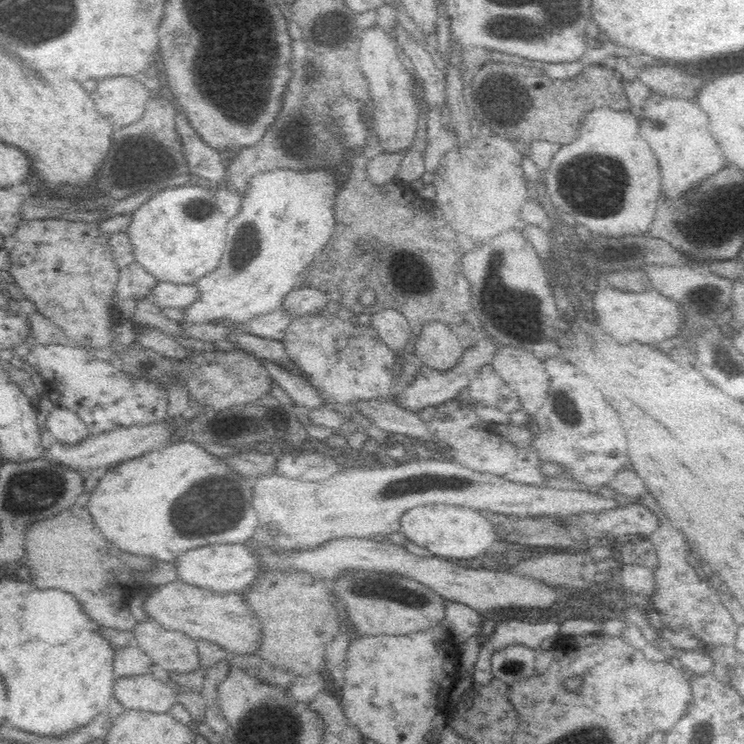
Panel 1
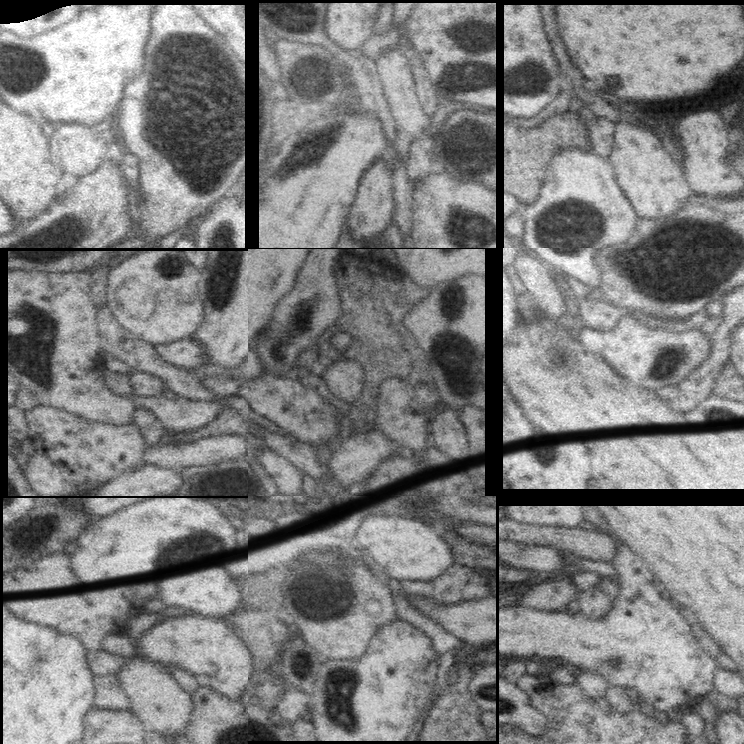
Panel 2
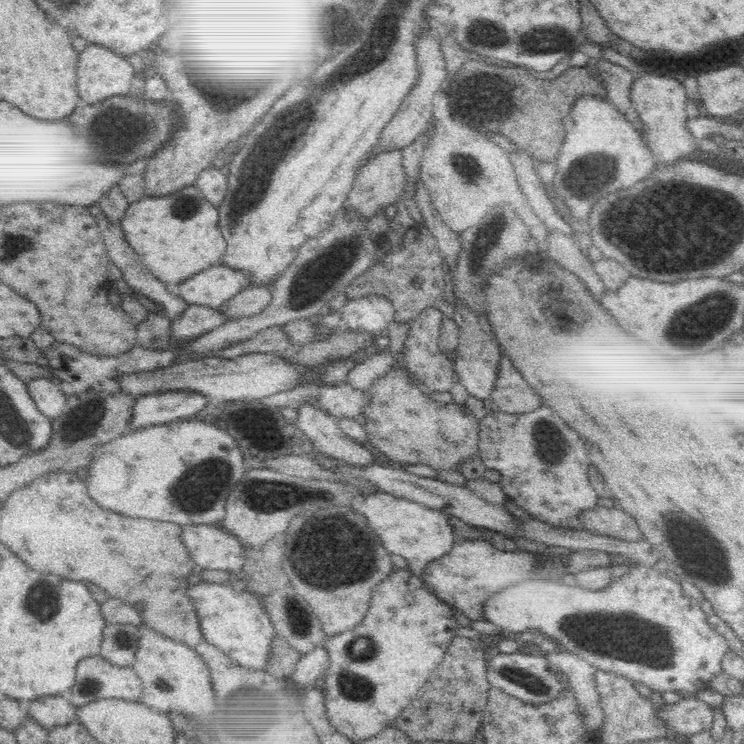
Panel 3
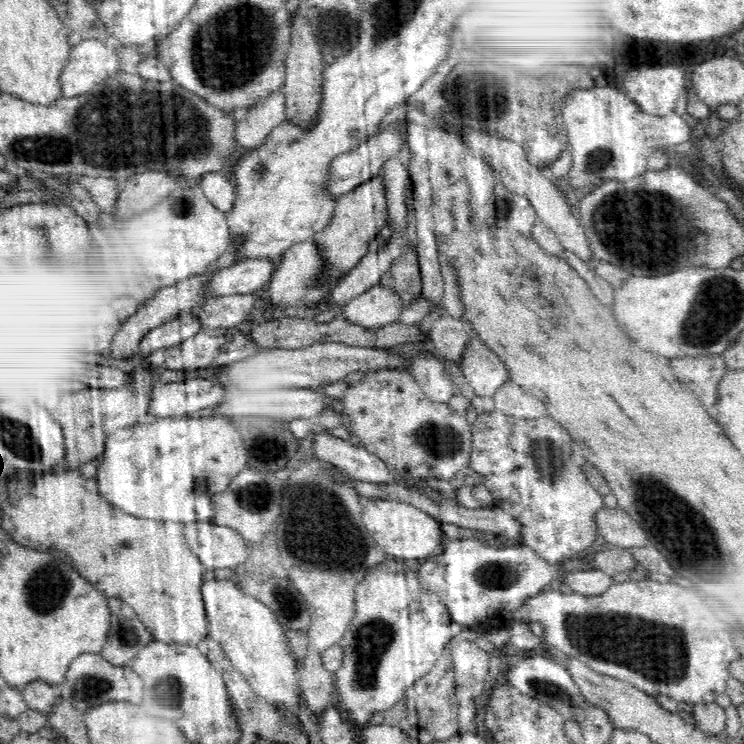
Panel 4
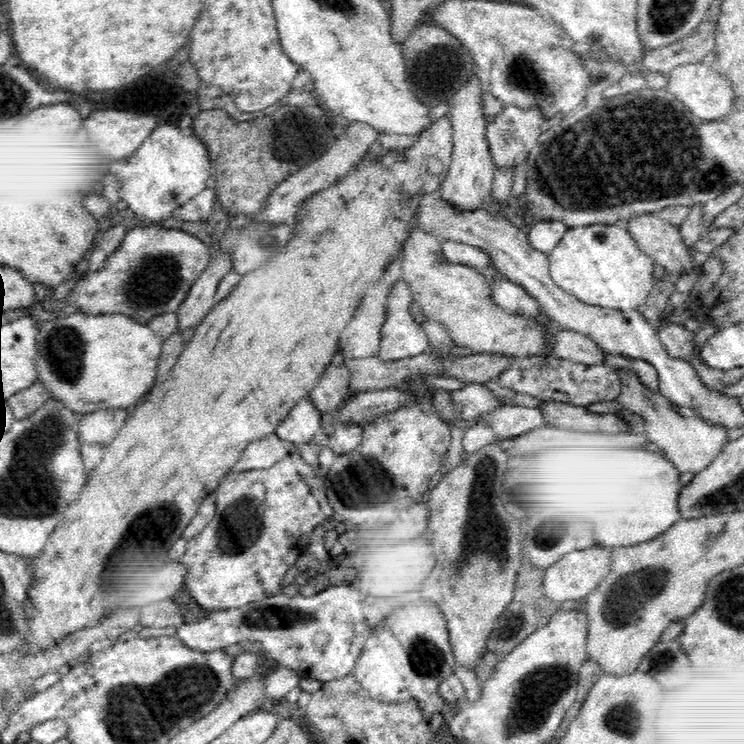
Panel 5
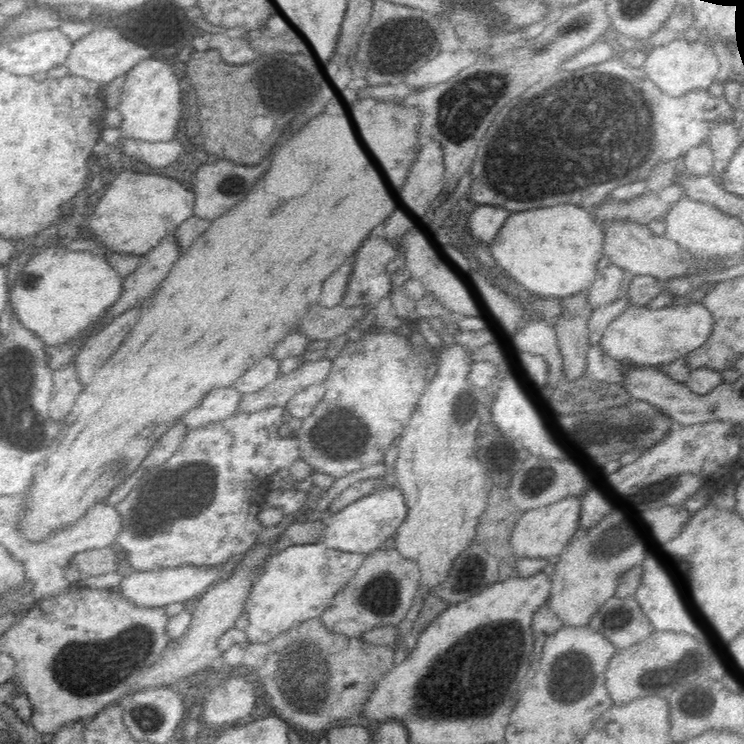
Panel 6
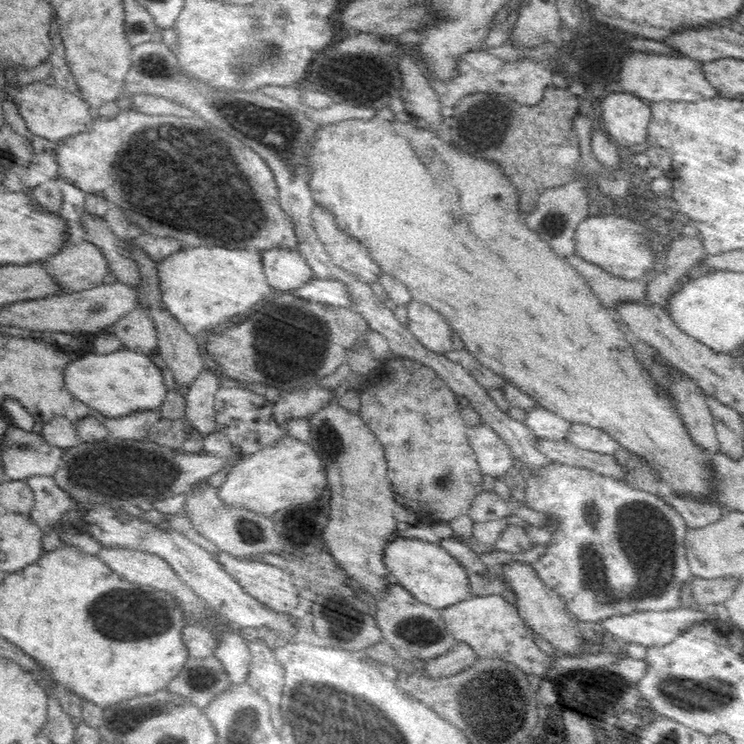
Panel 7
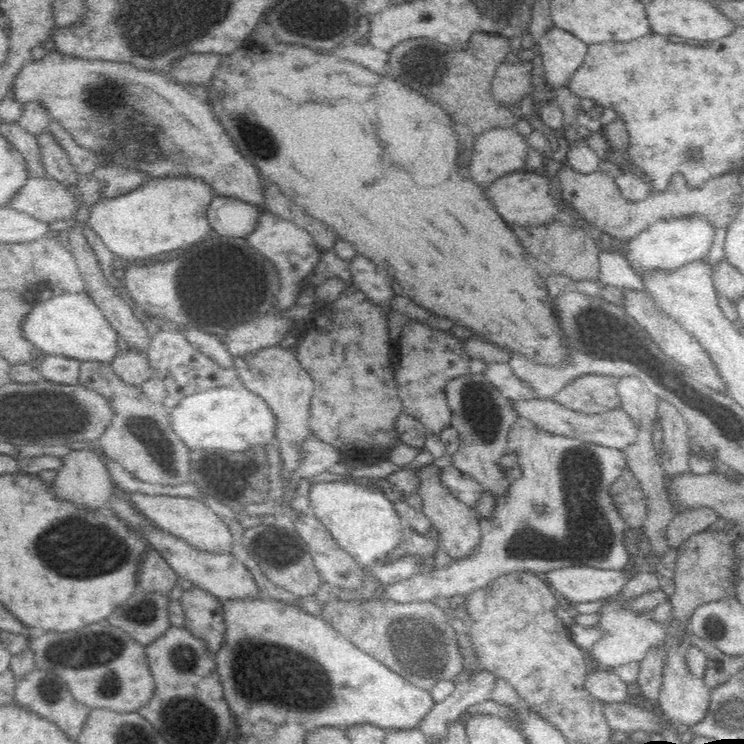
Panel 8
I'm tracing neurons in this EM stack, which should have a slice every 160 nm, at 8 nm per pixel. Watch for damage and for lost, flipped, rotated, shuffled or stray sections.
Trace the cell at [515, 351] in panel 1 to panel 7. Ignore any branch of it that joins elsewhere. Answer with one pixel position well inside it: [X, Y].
[582, 437]

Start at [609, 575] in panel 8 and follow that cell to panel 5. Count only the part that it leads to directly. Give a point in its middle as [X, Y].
[320, 636]

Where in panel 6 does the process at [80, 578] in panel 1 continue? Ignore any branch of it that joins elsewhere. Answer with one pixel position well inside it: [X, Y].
[590, 565]

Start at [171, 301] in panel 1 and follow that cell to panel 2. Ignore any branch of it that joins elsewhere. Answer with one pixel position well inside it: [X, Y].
[187, 354]

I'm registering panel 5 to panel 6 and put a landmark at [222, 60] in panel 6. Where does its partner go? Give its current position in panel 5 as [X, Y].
[240, 114]

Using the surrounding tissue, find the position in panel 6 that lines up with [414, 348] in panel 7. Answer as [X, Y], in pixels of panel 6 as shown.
[374, 299]

